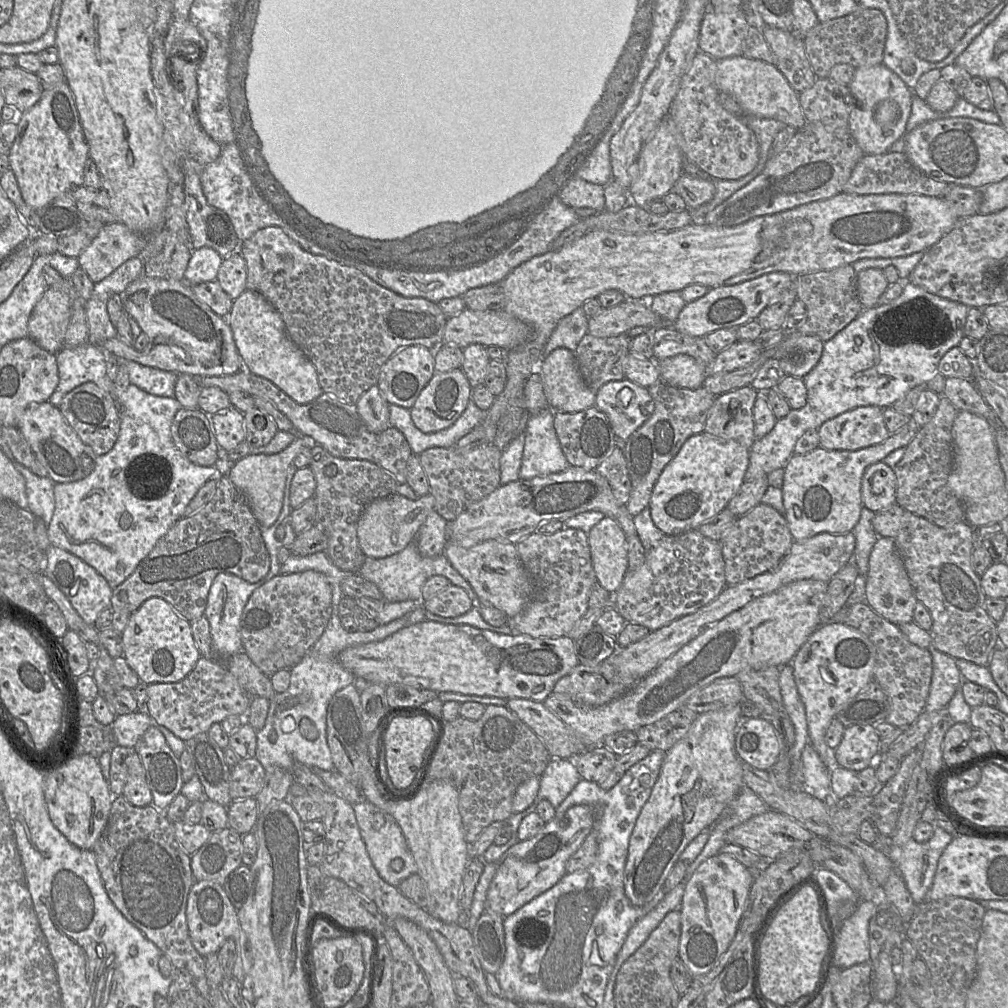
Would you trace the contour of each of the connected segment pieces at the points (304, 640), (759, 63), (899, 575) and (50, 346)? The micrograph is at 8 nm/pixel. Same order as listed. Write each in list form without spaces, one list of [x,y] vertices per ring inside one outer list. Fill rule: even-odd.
[[[320,572],[277,574],[253,591],[242,611],[243,651],[268,677],[280,669],[291,669],[323,634],[331,615],[331,600],[331,585]]]
[[[743,55],[717,60],[715,83],[720,93],[730,95],[749,114],[781,121],[796,130],[807,122],[800,105],[799,93],[772,63]]]
[[[878,537],[873,546],[865,577],[865,601],[874,611],[897,626],[913,621],[918,600],[894,538]]]
[[[48,288],[30,316],[28,337],[42,349],[56,355],[64,347],[70,318],[68,294]]]

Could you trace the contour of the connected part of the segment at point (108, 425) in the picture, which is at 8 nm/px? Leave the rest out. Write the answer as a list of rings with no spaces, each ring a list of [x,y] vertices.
[[[86,382],[67,393],[58,408],[82,442],[90,446],[97,456],[112,449],[121,427],[119,407],[112,393],[93,382]]]

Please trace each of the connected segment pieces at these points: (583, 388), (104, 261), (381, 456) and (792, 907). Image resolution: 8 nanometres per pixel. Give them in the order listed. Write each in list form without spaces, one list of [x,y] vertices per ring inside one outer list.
[[[556,348],[536,368],[542,377],[549,408],[576,413],[595,406],[596,393],[584,382],[574,352]]]
[[[104,225],[91,244],[78,256],[79,266],[93,283],[99,283],[130,258],[138,257],[146,240],[126,225]]]
[[[395,427],[377,434],[377,447],[373,462],[390,472],[398,484],[407,482],[407,463],[412,450],[405,436]]]
[[[806,886],[780,909],[761,941],[757,978],[762,998],[777,1006],[806,999],[816,984],[826,947],[816,895]]]

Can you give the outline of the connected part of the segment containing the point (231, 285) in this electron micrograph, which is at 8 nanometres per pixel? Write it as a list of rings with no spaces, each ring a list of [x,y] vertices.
[[[232,254],[221,263],[216,280],[234,301],[246,290],[246,279],[246,263],[243,257]]]

